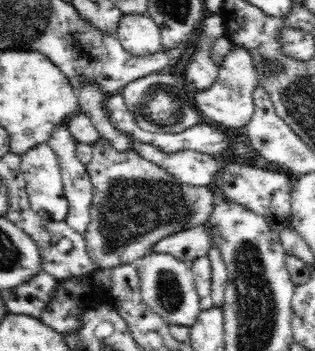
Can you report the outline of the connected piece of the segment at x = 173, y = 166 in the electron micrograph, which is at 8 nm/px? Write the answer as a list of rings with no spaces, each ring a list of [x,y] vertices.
[[[133,142],[133,149],[146,160],[158,165],[179,182],[192,186],[211,186],[218,172],[216,158],[195,150],[175,153],[158,150],[150,144]]]

